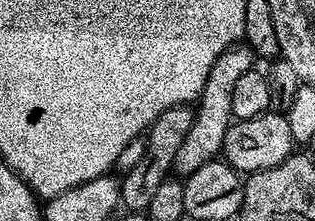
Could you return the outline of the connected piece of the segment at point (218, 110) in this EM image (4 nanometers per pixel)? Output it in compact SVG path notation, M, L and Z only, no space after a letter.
M243 42L233 44L225 52L218 54L214 66L210 66L210 74L206 74L206 86L202 86L200 98L195 101L190 130L186 130L186 138L182 138L178 154L174 154L171 171L177 177L187 178L190 174L194 174L194 170L206 166L206 162L217 159L223 153L226 130L234 120L230 110L234 86L238 83L238 78L242 78L242 74L251 72L257 67L256 63L258 63L256 53Z

